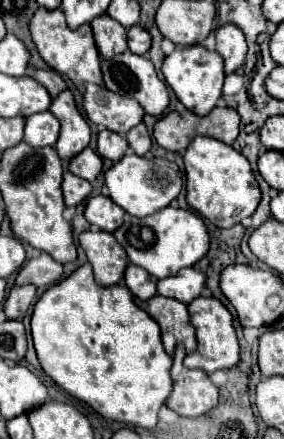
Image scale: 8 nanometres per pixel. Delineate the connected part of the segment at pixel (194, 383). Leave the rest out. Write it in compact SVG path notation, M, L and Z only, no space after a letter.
M178 344L174 354L174 364L170 370L174 380L174 390L166 400L166 406L178 412L180 416L196 418L206 414L218 404L218 388L210 382L204 370L188 370L182 362L184 356L186 352L182 344Z

